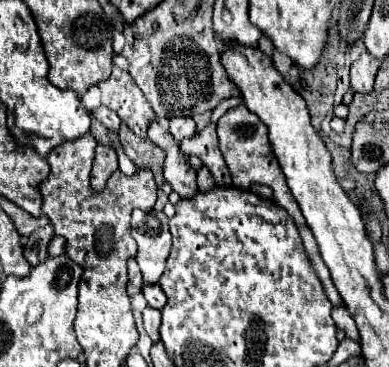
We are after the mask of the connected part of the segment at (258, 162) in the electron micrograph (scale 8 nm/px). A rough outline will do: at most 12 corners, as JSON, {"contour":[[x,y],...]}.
{"contour":[[244,105],[220,117],[232,183],[260,183],[290,213],[332,305],[344,305],[294,201],[266,125]]}

